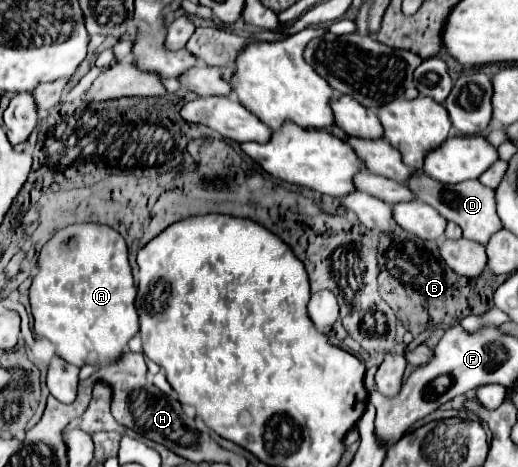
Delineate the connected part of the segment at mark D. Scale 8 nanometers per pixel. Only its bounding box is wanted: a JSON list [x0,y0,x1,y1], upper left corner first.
[408,175,502,245]

